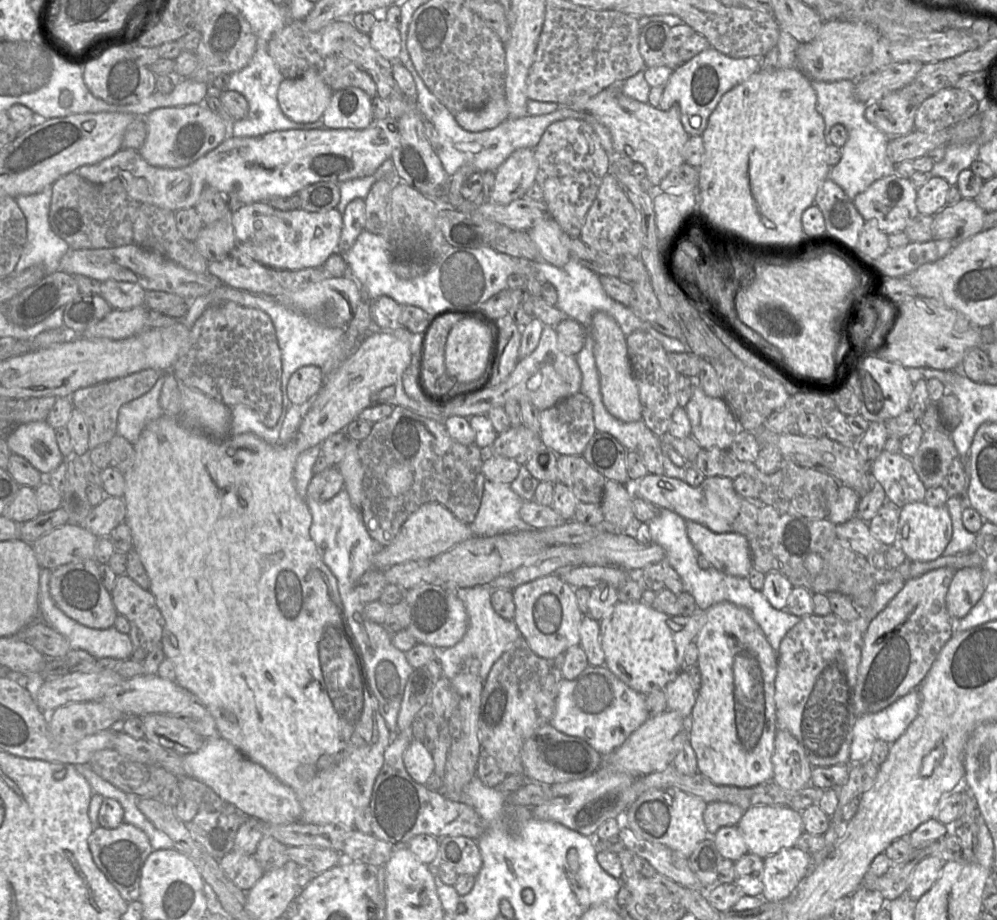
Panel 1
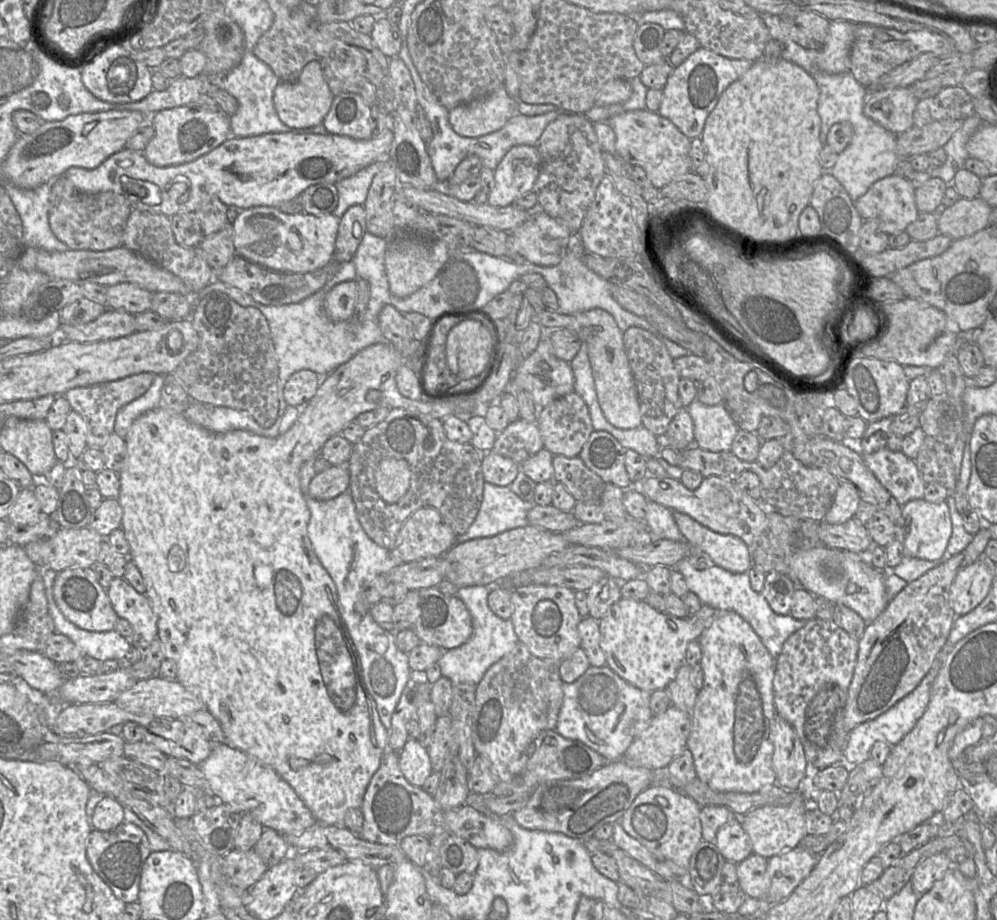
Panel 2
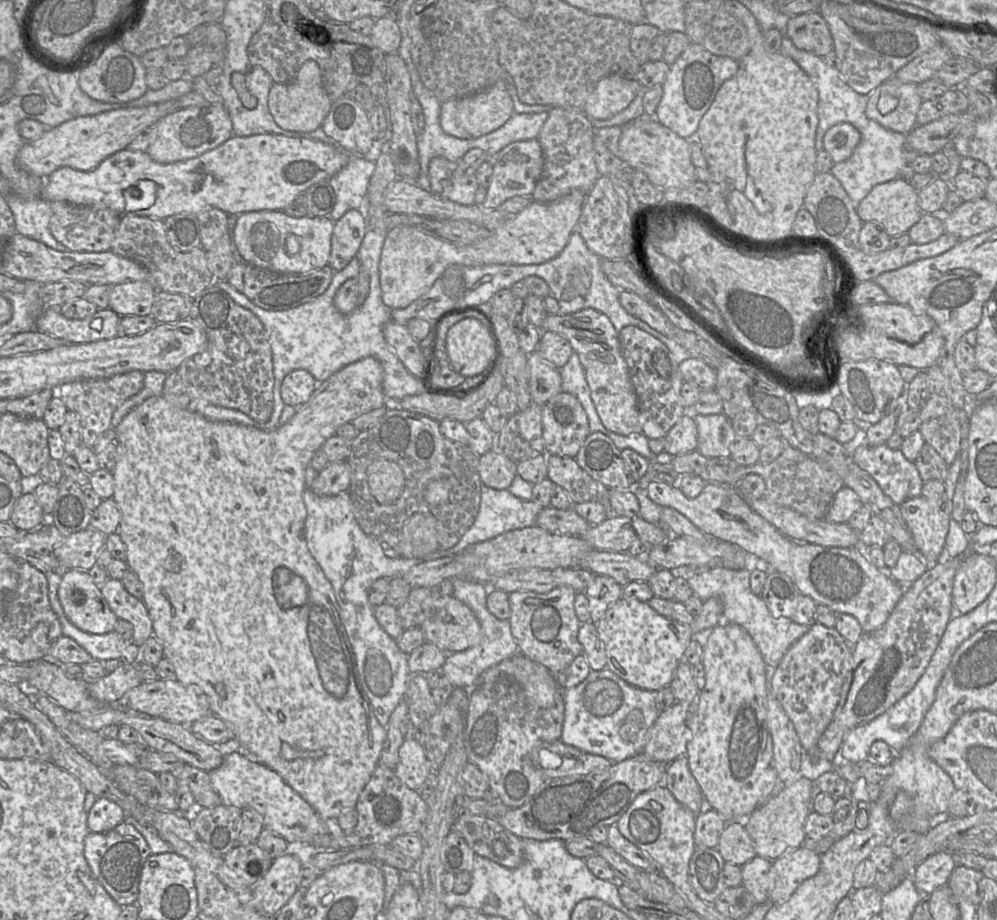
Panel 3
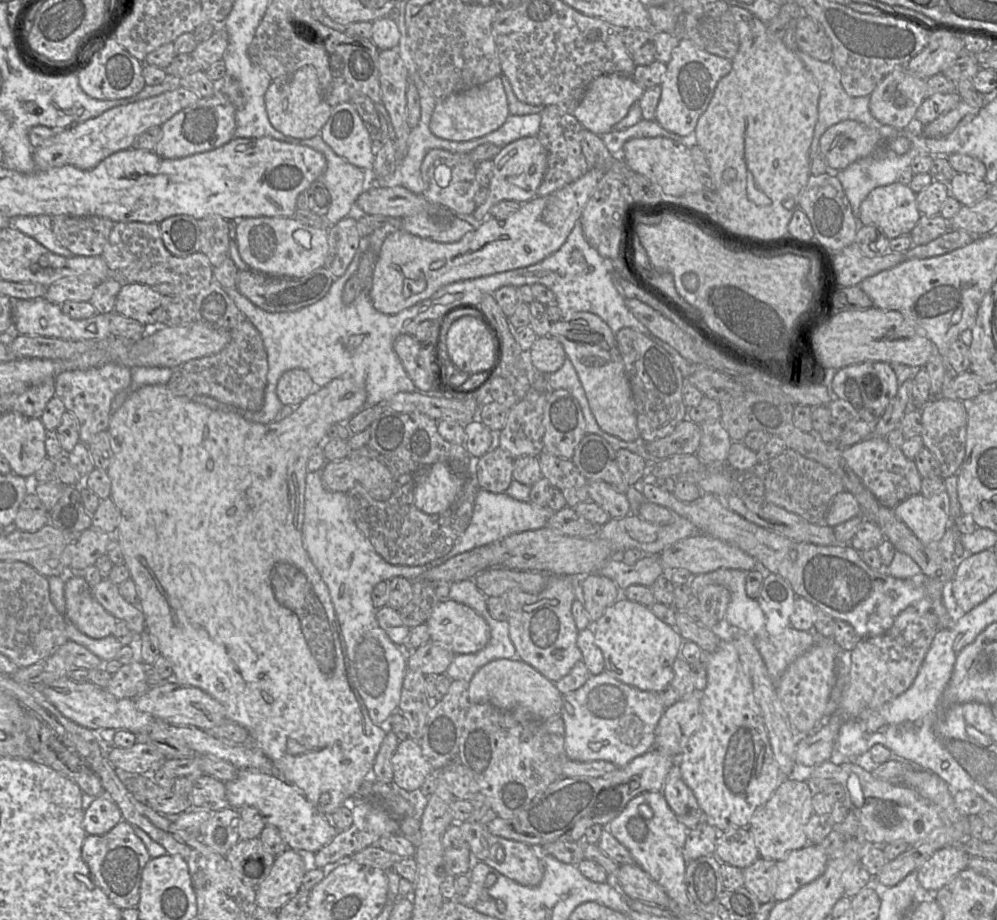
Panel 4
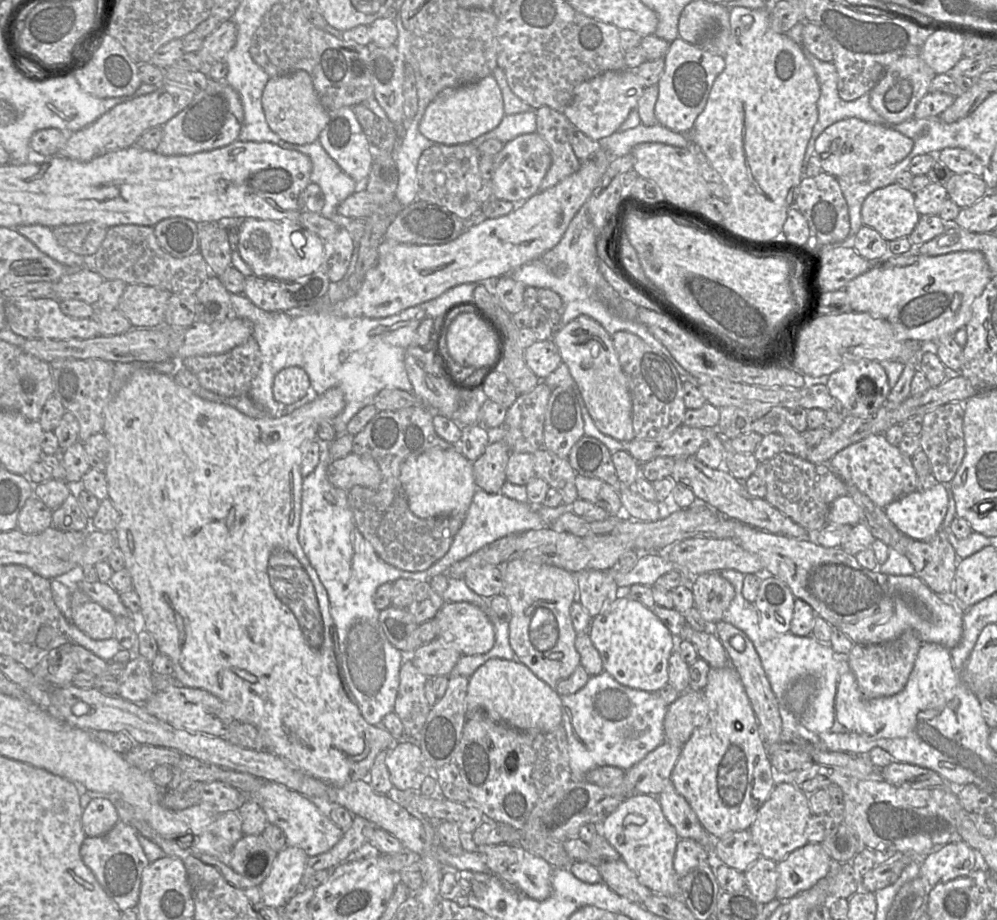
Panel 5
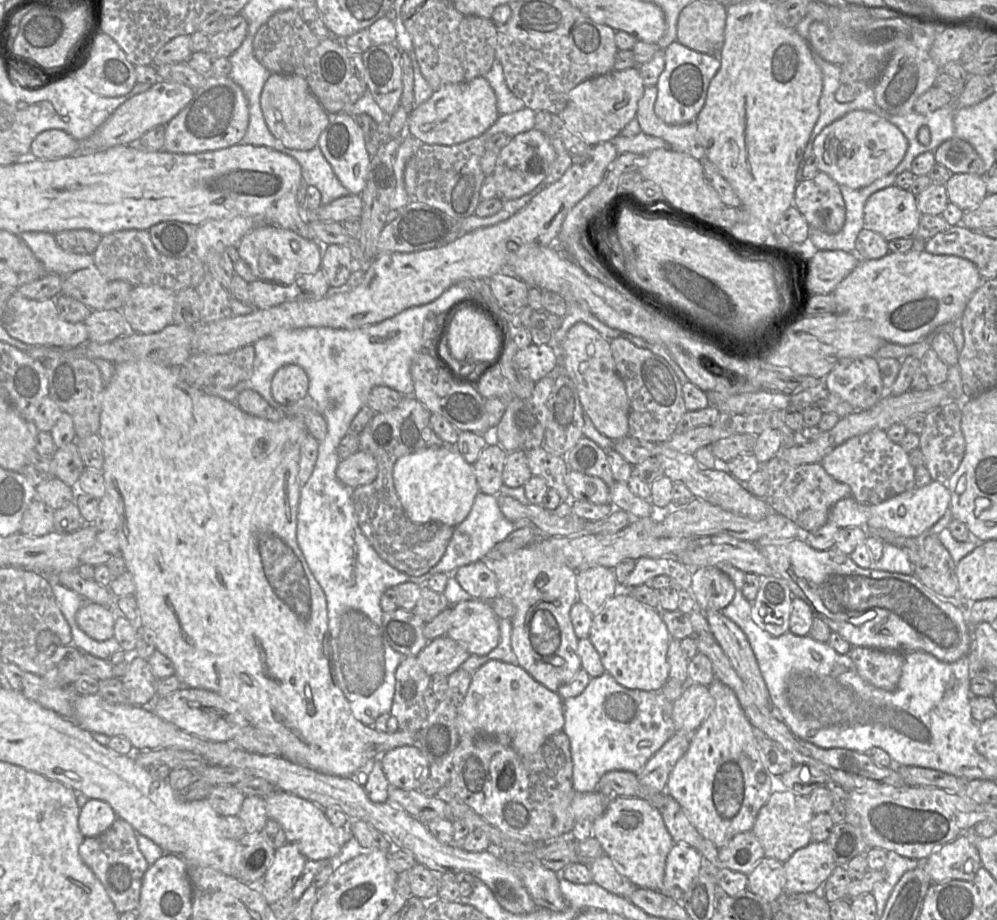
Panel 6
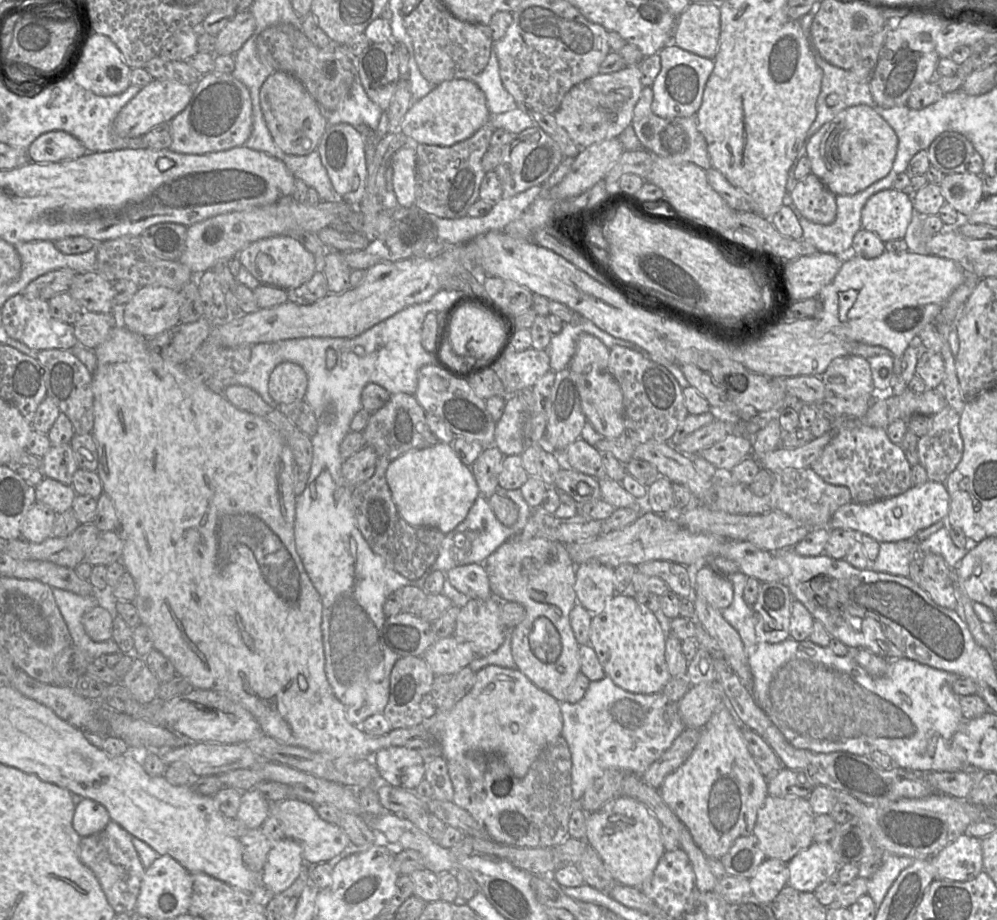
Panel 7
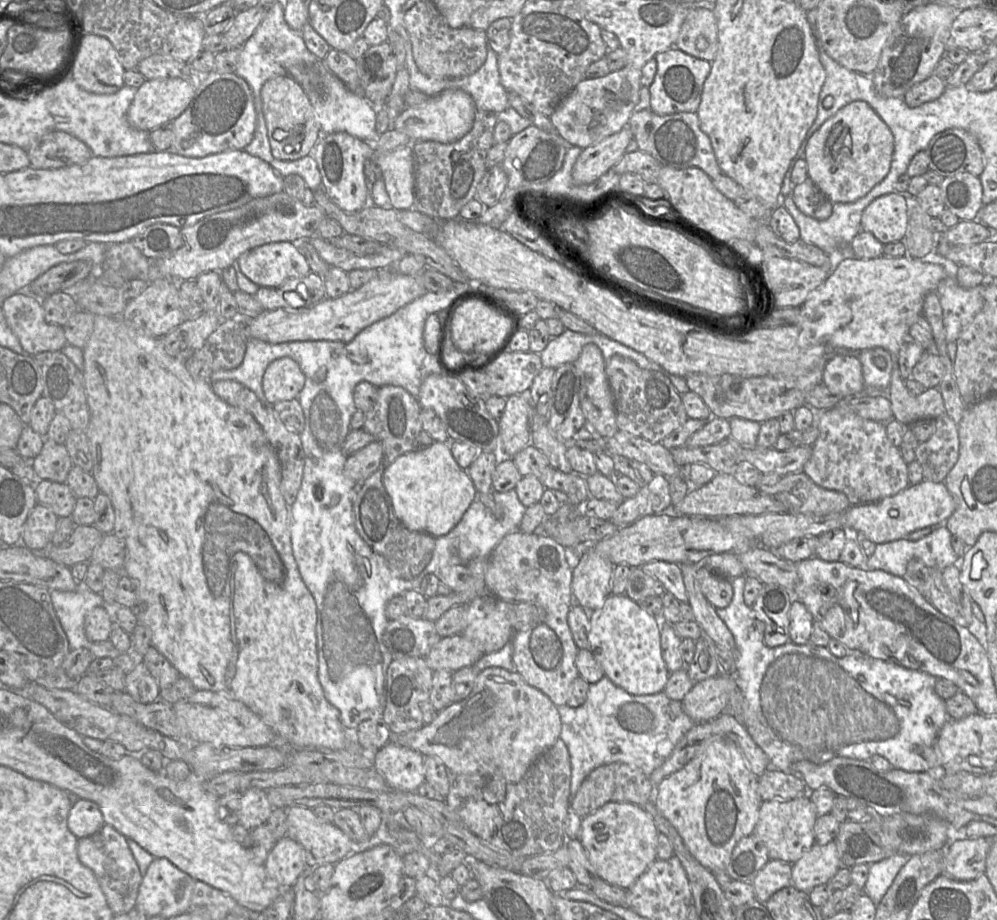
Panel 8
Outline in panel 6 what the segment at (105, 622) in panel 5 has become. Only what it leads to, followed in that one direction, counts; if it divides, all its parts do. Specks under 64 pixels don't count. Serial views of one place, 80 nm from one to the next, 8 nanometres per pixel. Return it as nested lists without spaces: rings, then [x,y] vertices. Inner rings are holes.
[[[86,602],[76,614],[78,627],[96,641],[106,641],[114,635],[116,617],[114,608]]]

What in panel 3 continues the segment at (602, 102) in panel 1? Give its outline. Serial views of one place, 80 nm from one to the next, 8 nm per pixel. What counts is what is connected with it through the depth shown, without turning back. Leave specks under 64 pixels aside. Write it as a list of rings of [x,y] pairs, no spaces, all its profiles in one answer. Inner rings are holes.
[[[645,114],[621,126],[619,139],[621,160],[635,170],[641,170],[649,181],[661,190],[689,186],[697,180],[690,158],[690,140],[684,139],[654,116]]]

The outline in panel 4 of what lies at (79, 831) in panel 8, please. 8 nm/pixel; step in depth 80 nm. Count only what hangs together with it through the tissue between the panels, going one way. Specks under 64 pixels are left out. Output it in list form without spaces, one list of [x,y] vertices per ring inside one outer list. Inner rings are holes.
[[[98,796],[84,811],[83,828],[87,834],[103,835],[122,820],[119,807],[108,796]]]

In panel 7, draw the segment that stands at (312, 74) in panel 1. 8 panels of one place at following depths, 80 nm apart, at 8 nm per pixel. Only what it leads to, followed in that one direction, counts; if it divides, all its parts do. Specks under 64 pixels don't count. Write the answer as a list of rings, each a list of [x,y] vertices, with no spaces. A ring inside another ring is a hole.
[[[274,71],[268,76],[260,88],[260,108],[268,130],[282,152],[302,156],[317,150],[328,126],[326,112],[296,77],[284,71]]]

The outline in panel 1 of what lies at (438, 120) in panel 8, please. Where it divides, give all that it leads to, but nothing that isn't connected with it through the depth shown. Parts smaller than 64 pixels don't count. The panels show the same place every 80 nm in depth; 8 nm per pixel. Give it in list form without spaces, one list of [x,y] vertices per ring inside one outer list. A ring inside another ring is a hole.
[[[506,97],[494,98],[479,109],[463,110],[455,114],[457,123],[466,131],[490,130],[510,117]]]

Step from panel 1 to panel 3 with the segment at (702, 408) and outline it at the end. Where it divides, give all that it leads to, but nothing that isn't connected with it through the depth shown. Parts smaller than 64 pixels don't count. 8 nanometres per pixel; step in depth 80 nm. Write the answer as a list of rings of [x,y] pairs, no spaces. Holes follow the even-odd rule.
[[[724,413],[694,415],[697,425],[697,450],[705,457],[730,457],[730,444],[736,434]]]

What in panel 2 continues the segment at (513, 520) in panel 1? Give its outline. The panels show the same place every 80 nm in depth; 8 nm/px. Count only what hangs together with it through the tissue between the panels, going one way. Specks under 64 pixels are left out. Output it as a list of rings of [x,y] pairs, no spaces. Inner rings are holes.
[[[484,483],[479,512],[468,530],[457,536],[456,543],[493,537],[502,532],[524,527],[531,504],[526,503],[507,486]]]

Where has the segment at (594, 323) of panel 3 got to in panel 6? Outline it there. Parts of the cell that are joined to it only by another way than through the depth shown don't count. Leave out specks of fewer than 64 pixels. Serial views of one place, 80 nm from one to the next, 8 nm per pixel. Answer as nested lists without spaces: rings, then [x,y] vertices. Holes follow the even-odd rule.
[[[586,323],[573,325],[561,343],[562,370],[573,380],[584,413],[595,428],[612,441],[629,435],[629,399],[617,373],[610,341]]]

